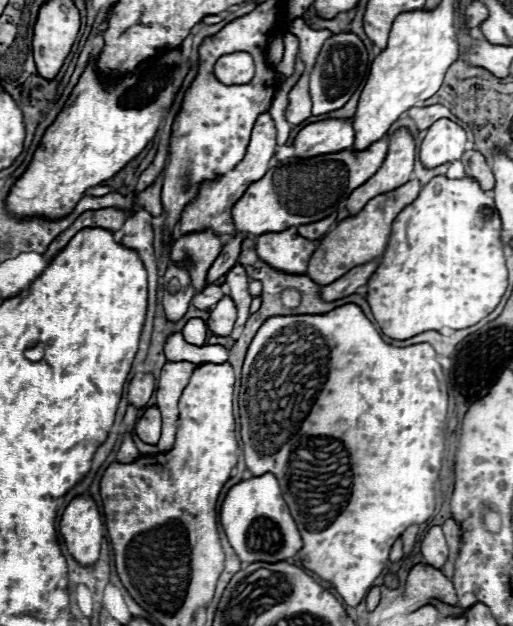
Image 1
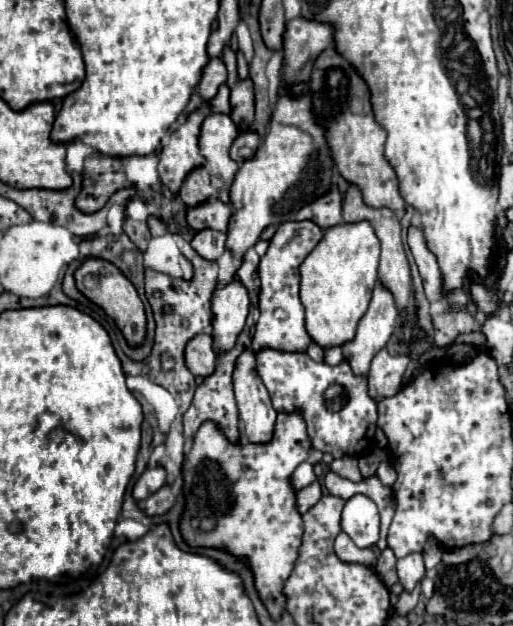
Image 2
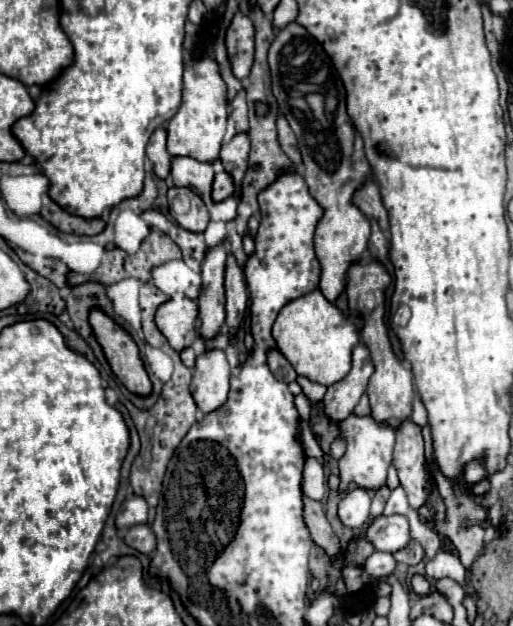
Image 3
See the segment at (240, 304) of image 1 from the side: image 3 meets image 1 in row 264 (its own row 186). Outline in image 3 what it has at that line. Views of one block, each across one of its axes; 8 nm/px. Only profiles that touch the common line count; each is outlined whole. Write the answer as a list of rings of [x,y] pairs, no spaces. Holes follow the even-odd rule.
[[[236,134],[220,150],[220,162],[224,166],[224,172],[230,174],[232,182],[236,186],[236,192],[234,192],[236,200],[240,200],[240,184],[242,184],[242,178],[248,168],[248,152],[250,152],[250,140],[246,134]]]

